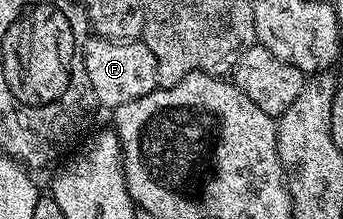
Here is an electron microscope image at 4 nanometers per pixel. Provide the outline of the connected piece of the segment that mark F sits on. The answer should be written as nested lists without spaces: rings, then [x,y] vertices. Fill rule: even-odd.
[[[89,36],[84,43],[84,62],[97,106],[104,108],[105,105],[108,111],[115,111],[122,103],[130,103],[130,99],[142,99],[142,95],[150,95],[160,85],[158,61],[143,39],[112,41],[108,37]]]

